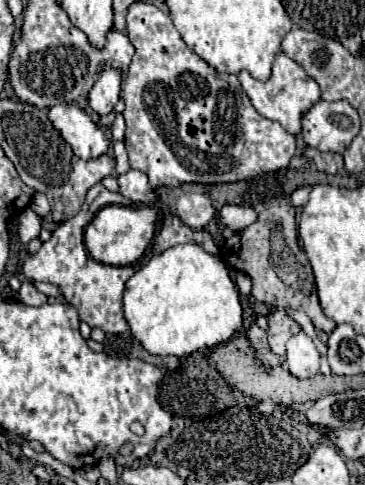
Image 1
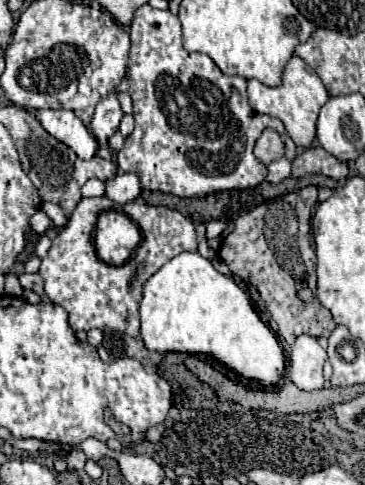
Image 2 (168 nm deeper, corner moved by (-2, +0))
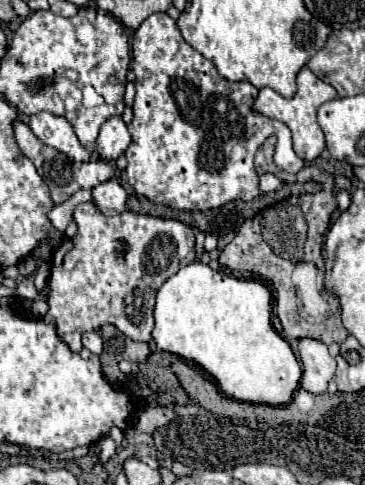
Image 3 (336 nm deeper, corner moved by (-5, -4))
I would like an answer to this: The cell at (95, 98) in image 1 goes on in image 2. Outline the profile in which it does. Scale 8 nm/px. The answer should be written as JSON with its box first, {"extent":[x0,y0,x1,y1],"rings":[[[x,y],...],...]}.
{"extent":[90,93,124,143],"rings":[[[116,93],[108,95],[108,97],[102,99],[102,101],[98,103],[98,107],[96,107],[94,119],[92,119],[92,123],[90,123],[92,135],[94,135],[98,141],[106,143],[106,141],[118,131],[122,117],[124,117],[124,113],[122,113],[122,109],[120,109],[120,103],[118,103],[118,99],[116,99]]]}

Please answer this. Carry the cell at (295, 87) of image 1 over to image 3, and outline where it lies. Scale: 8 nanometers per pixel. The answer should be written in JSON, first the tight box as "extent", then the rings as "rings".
{"extent":[253,67,337,163],"rings":[[[303,67],[297,73],[297,93],[291,99],[281,97],[279,93],[275,93],[269,87],[263,87],[263,89],[259,89],[259,95],[255,99],[253,109],[259,111],[259,113],[263,113],[263,115],[267,115],[267,117],[271,117],[271,119],[277,119],[277,121],[285,123],[291,129],[291,133],[293,133],[293,149],[295,149],[295,153],[303,161],[311,163],[325,149],[325,137],[323,137],[321,127],[317,125],[317,109],[325,101],[331,101],[331,99],[337,99],[337,91],[331,85],[323,83],[317,75],[313,75],[313,71],[309,67]]]}

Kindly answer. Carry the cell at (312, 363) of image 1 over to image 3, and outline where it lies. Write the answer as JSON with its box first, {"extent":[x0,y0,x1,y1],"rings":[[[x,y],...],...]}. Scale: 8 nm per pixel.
{"extent":[299,339,335,393],"rings":[[[315,339],[299,341],[299,359],[303,365],[301,389],[309,393],[325,393],[327,383],[335,373],[335,359],[329,355],[327,347]]]}

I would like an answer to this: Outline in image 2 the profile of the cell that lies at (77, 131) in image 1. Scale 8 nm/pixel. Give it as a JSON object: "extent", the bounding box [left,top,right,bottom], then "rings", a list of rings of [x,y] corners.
{"extent":[36,109,96,159],"rings":[[[42,109],[36,113],[36,119],[50,135],[54,135],[60,143],[66,143],[80,159],[90,159],[96,155],[96,139],[72,111]]]}

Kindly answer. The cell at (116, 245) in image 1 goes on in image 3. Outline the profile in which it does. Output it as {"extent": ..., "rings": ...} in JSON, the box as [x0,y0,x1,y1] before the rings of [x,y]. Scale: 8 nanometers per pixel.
{"extent":[93,181,127,215],"rings":[[[105,181],[93,187],[93,203],[107,215],[117,215],[127,209],[127,189],[117,181]]]}

